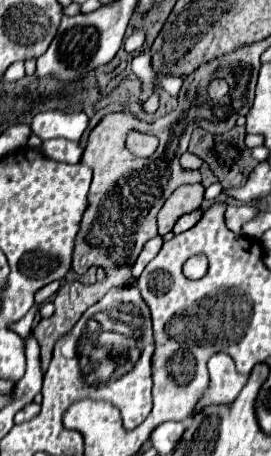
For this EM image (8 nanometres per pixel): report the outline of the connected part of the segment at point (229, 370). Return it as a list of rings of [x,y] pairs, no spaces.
[[[214,353],[212,359],[208,361],[208,371],[210,371],[208,393],[198,401],[192,415],[198,413],[204,405],[234,401],[234,397],[244,387],[244,381],[248,379],[248,375],[240,375],[234,369],[234,359],[226,353]]]

